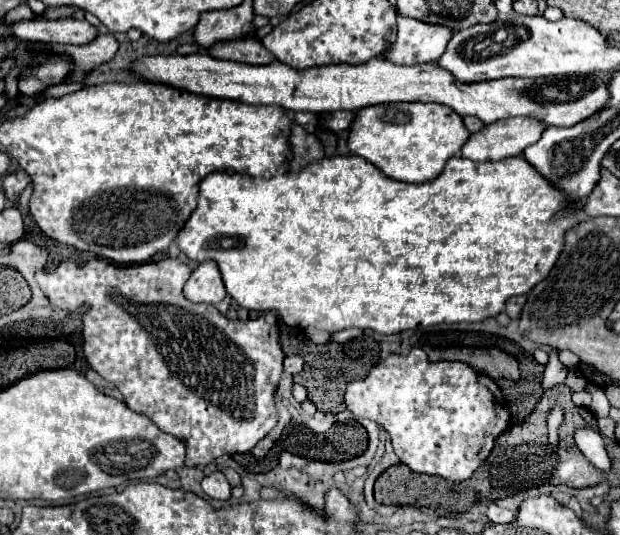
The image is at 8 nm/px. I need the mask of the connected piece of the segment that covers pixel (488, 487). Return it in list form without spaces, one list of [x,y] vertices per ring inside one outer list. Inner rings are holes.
[[[555,385],[553,389],[547,389],[547,395],[539,401],[535,411],[525,419],[521,427],[507,429],[503,435],[499,435],[493,453],[489,459],[473,473],[471,479],[461,483],[451,483],[439,477],[429,475],[417,475],[407,465],[399,463],[389,467],[375,483],[375,499],[383,505],[415,505],[415,507],[433,507],[433,509],[445,509],[453,513],[463,513],[471,509],[471,505],[477,505],[479,499],[495,501],[509,495],[515,495],[525,489],[533,489],[539,485],[567,485],[567,487],[593,487],[603,479],[603,471],[599,471],[595,465],[591,465],[585,455],[577,449],[573,441],[573,433],[579,427],[585,427],[585,423],[593,423],[595,417],[591,413],[579,415],[579,407],[571,403],[571,389],[567,385]],[[551,407],[563,407],[565,421],[559,427],[561,445],[559,449],[551,449],[547,443],[547,411]]]

